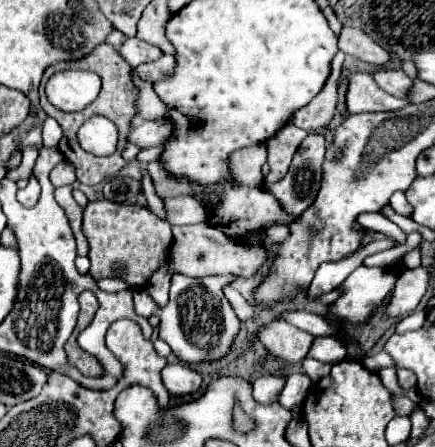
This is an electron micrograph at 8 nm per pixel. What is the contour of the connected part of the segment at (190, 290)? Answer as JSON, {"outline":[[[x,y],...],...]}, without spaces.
{"outline":[[[174,273],[170,285],[170,301],[166,307],[158,307],[148,291],[134,291],[134,311],[142,317],[160,317],[160,339],[172,347],[178,359],[188,363],[212,361],[222,357],[230,349],[232,339],[240,327],[240,319],[236,317],[222,291],[234,279],[234,275],[210,275],[194,279]]]}

